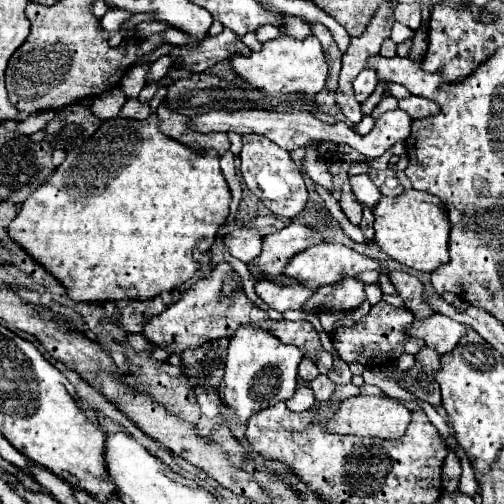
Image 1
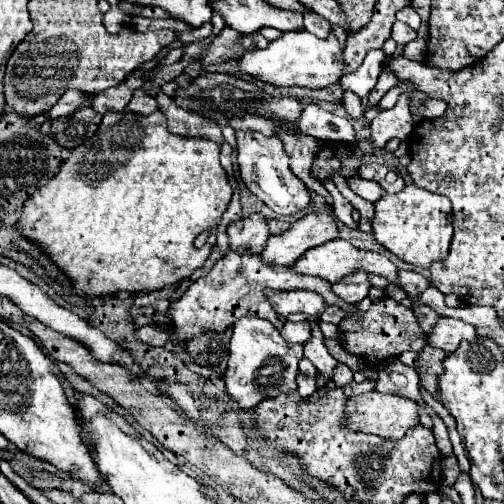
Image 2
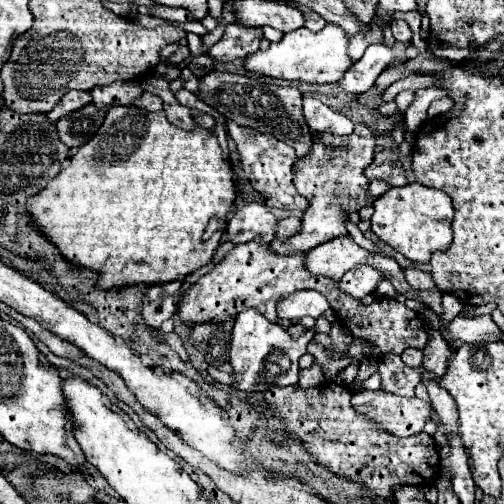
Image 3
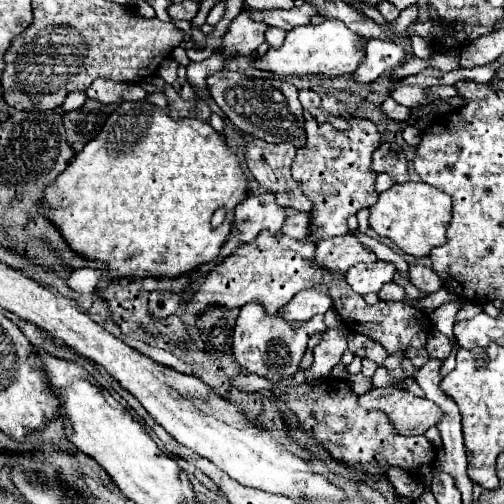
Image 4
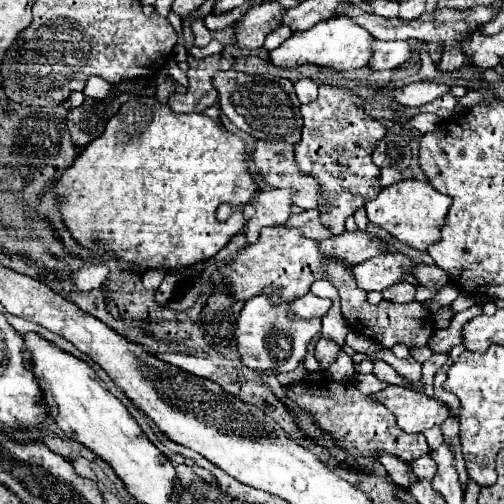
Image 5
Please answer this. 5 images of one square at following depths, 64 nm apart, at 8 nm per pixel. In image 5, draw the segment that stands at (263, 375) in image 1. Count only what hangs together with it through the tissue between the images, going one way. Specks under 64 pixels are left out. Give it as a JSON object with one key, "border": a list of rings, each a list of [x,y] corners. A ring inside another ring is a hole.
{"border":[[[266,294],[250,298],[236,322],[236,346],[240,352],[240,360],[244,366],[252,370],[272,370],[274,374],[294,370],[302,358],[306,356],[306,346],[314,334],[322,330],[320,320],[290,320],[288,318],[288,304],[274,306]]]}

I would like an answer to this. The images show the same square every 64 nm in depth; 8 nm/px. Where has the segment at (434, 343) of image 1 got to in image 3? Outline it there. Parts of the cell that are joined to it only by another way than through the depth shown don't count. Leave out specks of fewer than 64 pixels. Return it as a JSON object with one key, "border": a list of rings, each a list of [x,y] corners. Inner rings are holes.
{"border":[[[456,316],[454,320],[450,320],[444,326],[442,334],[444,334],[444,340],[452,348],[460,348],[464,342],[468,342],[468,344],[486,344],[486,342],[502,338],[500,328],[492,322],[490,316],[480,316],[480,318]]]}

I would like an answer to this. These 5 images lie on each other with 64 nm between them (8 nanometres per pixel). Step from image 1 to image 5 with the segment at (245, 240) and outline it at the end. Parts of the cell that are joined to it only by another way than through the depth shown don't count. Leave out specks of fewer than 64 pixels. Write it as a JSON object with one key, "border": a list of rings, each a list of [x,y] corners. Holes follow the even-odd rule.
{"border":[[[268,190],[258,192],[252,202],[242,206],[246,226],[242,234],[248,244],[254,244],[264,226],[280,226],[290,218],[290,198],[294,192],[288,190]]]}

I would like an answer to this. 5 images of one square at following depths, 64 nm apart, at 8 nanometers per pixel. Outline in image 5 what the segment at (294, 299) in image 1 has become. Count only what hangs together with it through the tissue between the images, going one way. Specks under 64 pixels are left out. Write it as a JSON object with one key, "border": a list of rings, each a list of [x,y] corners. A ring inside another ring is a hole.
{"border":[[[312,292],[296,298],[294,302],[290,302],[290,314],[294,318],[302,318],[302,320],[310,320],[310,318],[322,318],[332,306],[332,300],[328,298],[320,298]]]}

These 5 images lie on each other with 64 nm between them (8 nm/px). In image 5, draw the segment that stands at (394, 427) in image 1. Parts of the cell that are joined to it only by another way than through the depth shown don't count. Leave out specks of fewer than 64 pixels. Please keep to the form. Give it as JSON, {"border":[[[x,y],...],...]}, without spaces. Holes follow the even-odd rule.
{"border":[[[388,386],[370,394],[370,398],[384,404],[396,416],[396,424],[408,434],[440,426],[448,418],[448,408],[442,402],[428,398],[424,392],[402,386]]]}

